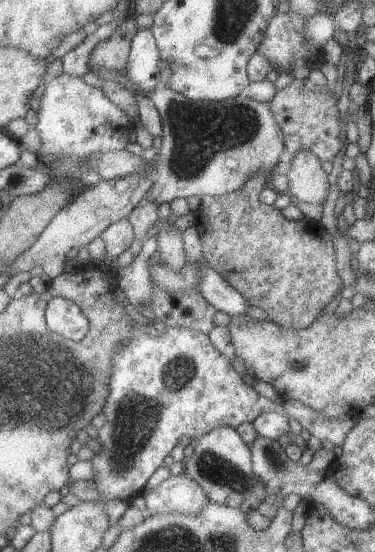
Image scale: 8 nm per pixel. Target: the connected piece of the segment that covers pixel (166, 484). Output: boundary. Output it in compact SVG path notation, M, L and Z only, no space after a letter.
M186 473L171 474L155 489L146 491L144 498L151 515L198 513L209 501L200 486Z

